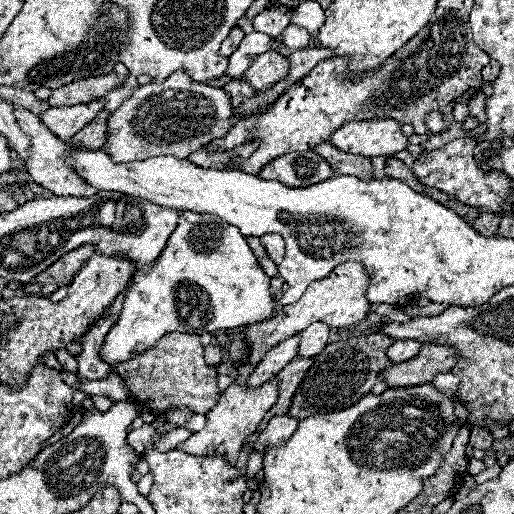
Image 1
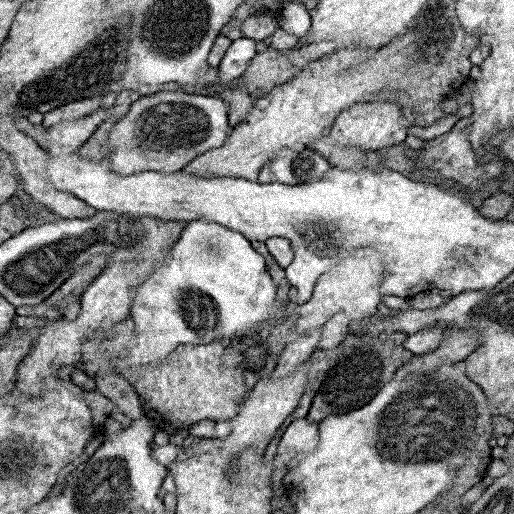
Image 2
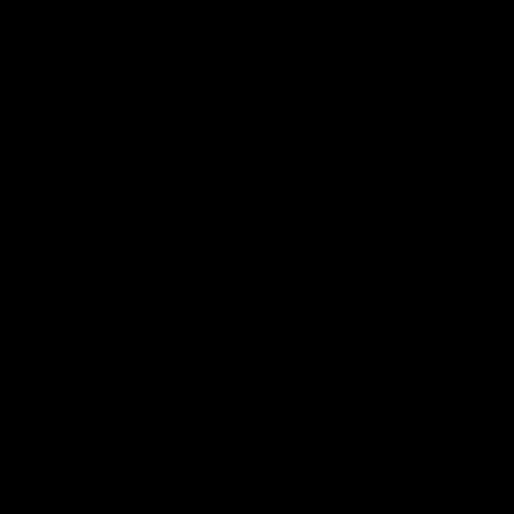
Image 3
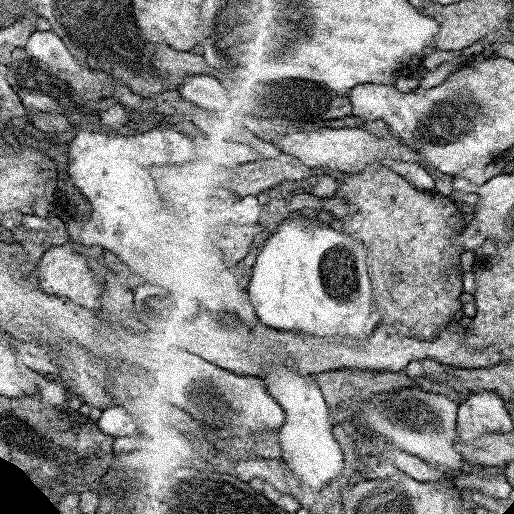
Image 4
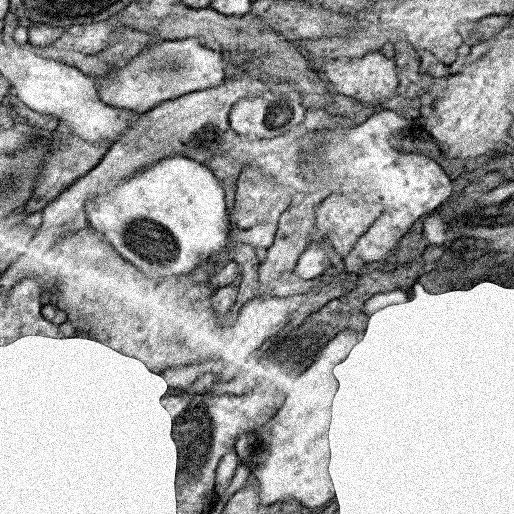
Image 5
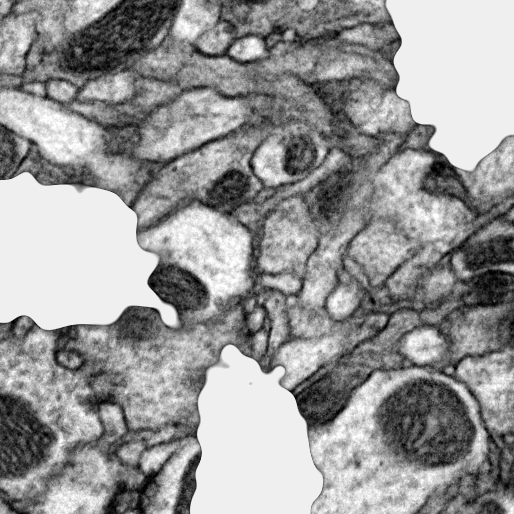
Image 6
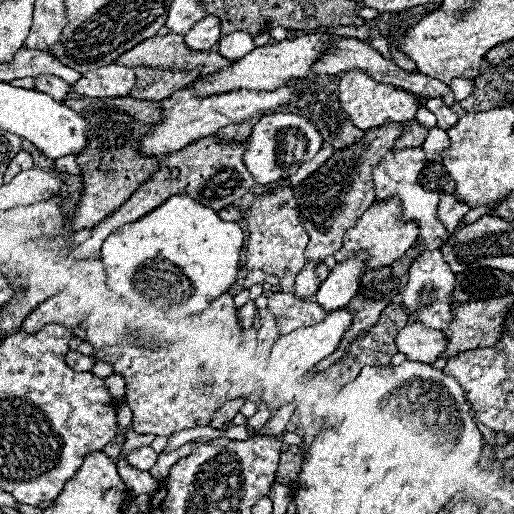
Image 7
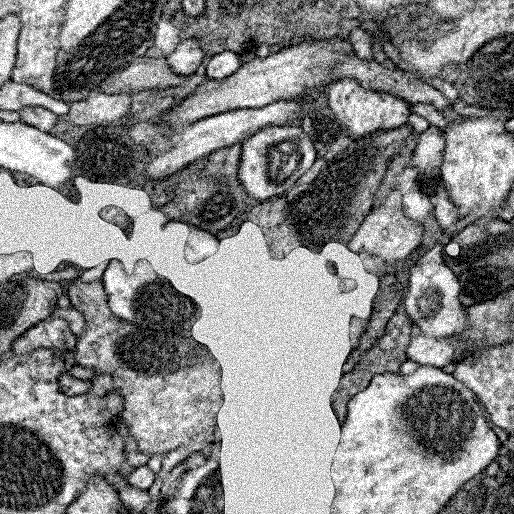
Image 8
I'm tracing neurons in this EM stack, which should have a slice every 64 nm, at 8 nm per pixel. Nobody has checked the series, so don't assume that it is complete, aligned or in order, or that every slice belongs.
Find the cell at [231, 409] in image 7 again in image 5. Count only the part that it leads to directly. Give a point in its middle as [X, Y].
[180, 378]

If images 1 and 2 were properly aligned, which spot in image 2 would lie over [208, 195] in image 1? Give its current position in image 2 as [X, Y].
[209, 204]

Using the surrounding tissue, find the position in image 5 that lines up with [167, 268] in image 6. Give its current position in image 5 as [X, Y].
[140, 218]

